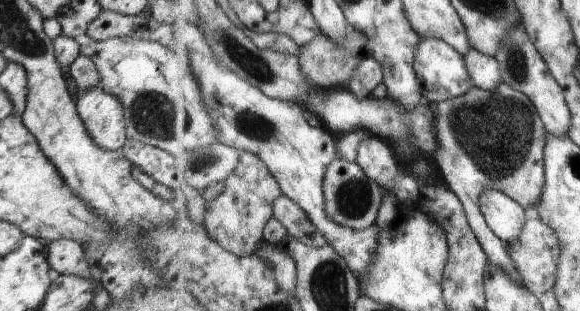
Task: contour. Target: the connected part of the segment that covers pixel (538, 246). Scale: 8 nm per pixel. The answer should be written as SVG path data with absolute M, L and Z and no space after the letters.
M537 211L529 212L529 219L522 234L509 243L509 249L516 261L518 270L522 273L525 285L537 295L550 292L558 284L559 260L561 259L561 238L539 215Z

